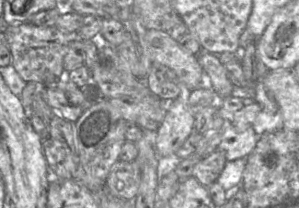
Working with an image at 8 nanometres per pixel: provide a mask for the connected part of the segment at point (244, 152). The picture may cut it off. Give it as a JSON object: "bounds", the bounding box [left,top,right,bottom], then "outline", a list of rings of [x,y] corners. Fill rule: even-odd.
{"bounds":[218,125,258,161],"outline":[[[226,125],[218,149],[225,154],[227,161],[246,158],[255,148],[258,138],[253,127],[237,131],[234,126]]]}

